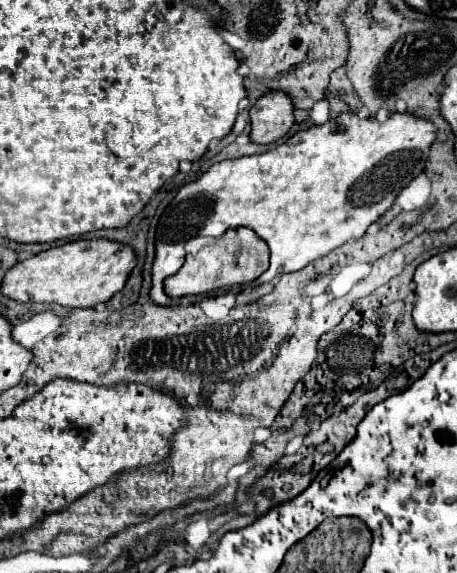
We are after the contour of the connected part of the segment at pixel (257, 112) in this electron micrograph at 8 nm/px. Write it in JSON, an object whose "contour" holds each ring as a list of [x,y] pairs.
{"contour":[[[271,89],[249,109],[251,141],[269,145],[281,139],[293,125],[293,101],[285,91]]]}

